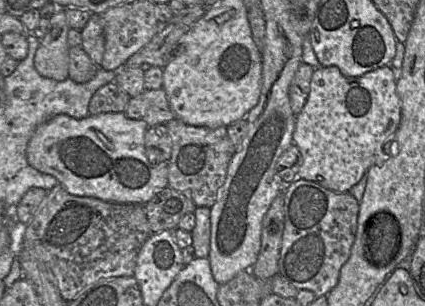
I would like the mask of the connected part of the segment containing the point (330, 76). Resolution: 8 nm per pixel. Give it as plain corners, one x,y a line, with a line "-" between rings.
335,66
314,68
307,101
295,118
293,144
299,148
303,163
298,178
314,181
334,192
348,192
371,166
387,159
384,143
392,140
401,119
400,98
396,79
389,66
367,72
360,77
345,77

